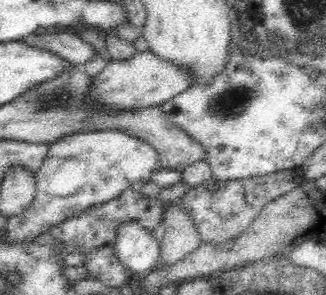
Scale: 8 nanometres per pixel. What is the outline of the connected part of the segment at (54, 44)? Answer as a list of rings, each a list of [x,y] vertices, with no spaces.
[[[58,30],[54,34],[36,35],[33,33],[22,40],[29,46],[44,48],[66,60],[71,66],[84,66],[86,62],[97,56],[94,46],[84,42],[79,33],[71,30]]]

